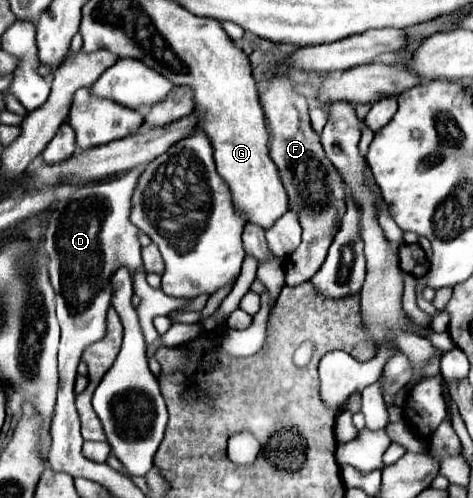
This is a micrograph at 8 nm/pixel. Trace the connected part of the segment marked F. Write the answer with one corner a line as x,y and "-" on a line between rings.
280,76
272,78
270,90
264,94
262,102
266,120
272,130
270,158
280,170
280,180
286,188
290,210
298,214
302,226
302,242
290,254
290,258
286,258
284,264
286,284
298,286
310,280
322,266
326,252
334,240
334,234
340,228
342,216
346,212
346,192
342,186
344,182
334,164
328,166
328,158
320,144
320,136
310,126
308,102
294,90
294,84

